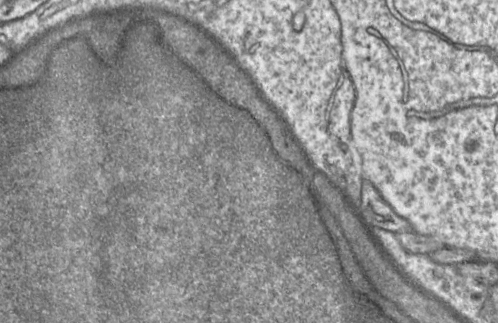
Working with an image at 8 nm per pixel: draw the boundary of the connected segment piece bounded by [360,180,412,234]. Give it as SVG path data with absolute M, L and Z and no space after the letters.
M363 180L360 217L369 228L382 228L396 234L412 231L409 222L392 209L368 180Z

